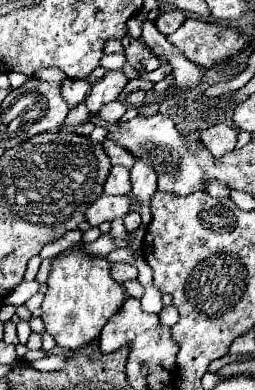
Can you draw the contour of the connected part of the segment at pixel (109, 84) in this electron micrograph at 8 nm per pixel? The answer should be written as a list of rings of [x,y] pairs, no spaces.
[[[122,69],[116,71],[108,71],[96,85],[92,85],[90,95],[86,97],[86,105],[90,109],[92,115],[98,115],[100,109],[112,101],[118,99],[122,87],[128,83],[126,75],[122,73]]]

